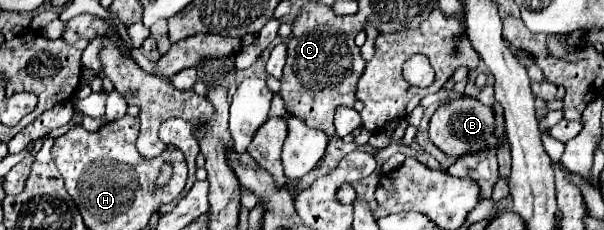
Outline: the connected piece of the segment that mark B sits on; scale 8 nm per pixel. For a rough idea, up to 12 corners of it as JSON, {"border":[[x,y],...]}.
{"border":[[450,99],[430,119],[430,141],[458,159],[498,149],[494,109]]}

